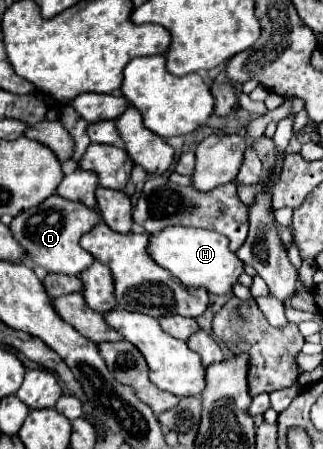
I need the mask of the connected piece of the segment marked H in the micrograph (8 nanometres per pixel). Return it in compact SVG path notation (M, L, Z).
M167 226L159 234L149 236L147 252L161 268L169 270L185 286L205 288L211 294L229 294L239 274L243 274L243 262L237 258L237 254L229 250L227 238L203 228Z

